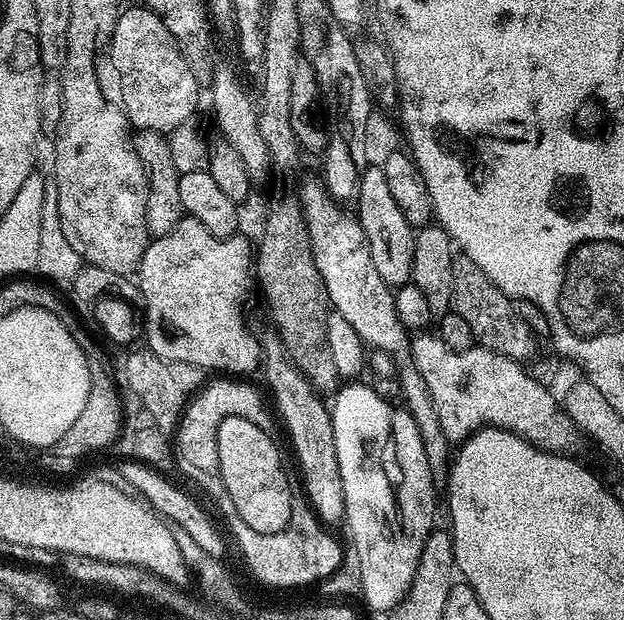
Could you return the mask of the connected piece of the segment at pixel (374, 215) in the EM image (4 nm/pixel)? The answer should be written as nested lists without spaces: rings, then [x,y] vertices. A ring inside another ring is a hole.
[[[367,165],[359,173],[357,204],[356,217],[366,237],[368,252],[372,252],[372,264],[376,264],[376,272],[380,272],[380,280],[387,282],[391,288],[407,285],[411,281],[416,230],[408,224],[408,220],[404,220],[404,212],[400,212],[381,166]]]

